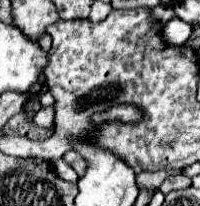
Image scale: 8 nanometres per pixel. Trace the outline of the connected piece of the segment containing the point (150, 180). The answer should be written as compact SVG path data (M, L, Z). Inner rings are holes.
M184 169L179 170L159 170L157 173L145 173L145 175L137 175L137 185L139 187L147 187L147 189L157 189L167 177L170 175L183 174Z

